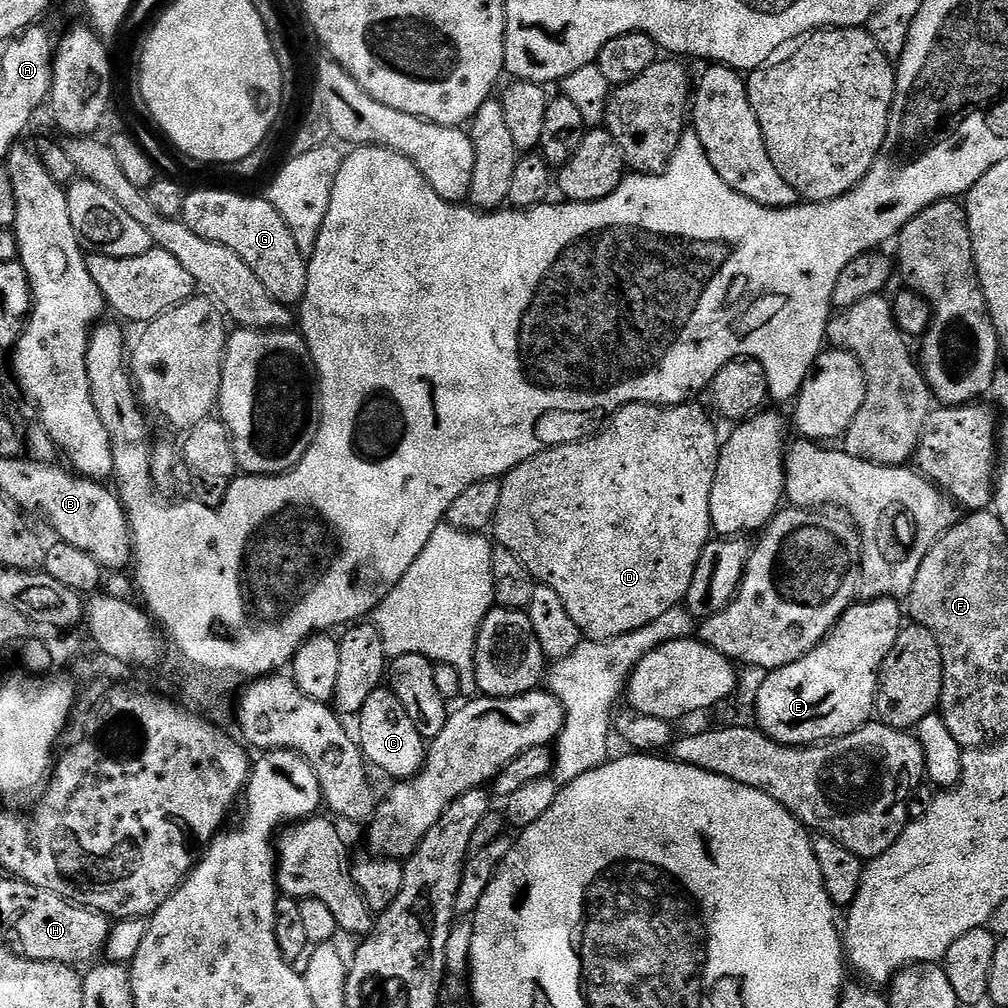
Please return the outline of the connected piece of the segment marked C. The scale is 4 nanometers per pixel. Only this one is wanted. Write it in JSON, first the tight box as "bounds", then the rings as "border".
{"bounds":[358,687,426,782],"border":[[[378,687],[374,690],[374,694],[370,694],[370,698],[366,698],[366,706],[362,706],[362,710],[358,713],[359,720],[360,732],[358,731],[358,743],[364,752],[365,761],[373,769],[381,768],[386,775],[393,776],[393,781],[396,782],[410,780],[419,772],[424,764],[426,741],[423,736],[418,734],[414,722],[410,722],[410,714],[406,714],[406,706],[402,706],[402,702],[394,695],[391,687]]]}

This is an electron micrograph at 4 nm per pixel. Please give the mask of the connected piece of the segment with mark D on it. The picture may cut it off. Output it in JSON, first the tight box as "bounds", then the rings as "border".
{"bounds":[491,402,722,640],"border":[[[696,402],[671,406],[626,404],[611,413],[607,423],[591,438],[575,440],[573,444],[560,444],[557,448],[547,448],[545,452],[539,452],[534,458],[510,470],[508,475],[500,480],[502,498],[498,498],[498,510],[491,526],[491,531],[496,532],[495,543],[510,550],[510,554],[517,556],[522,566],[530,570],[537,582],[545,584],[550,590],[554,590],[554,594],[558,594],[558,599],[562,601],[562,606],[566,606],[570,618],[574,618],[574,626],[578,626],[583,639],[609,640],[618,634],[630,634],[630,630],[639,630],[641,626],[647,626],[648,623],[654,622],[654,618],[666,614],[666,610],[679,608],[688,599],[690,582],[694,582],[698,558],[713,535],[710,490],[714,490],[721,443],[722,436],[716,433],[711,418],[696,405]]]}

